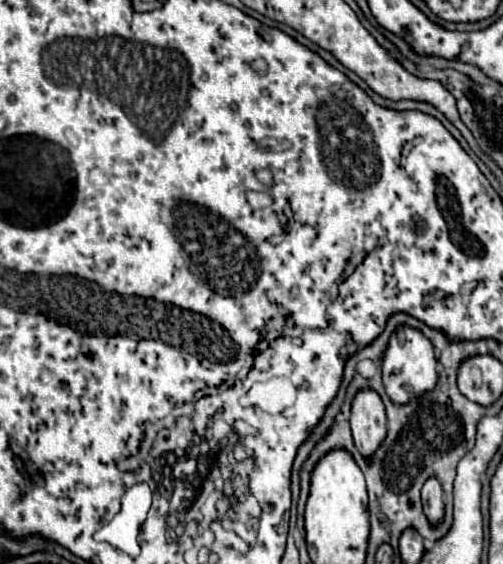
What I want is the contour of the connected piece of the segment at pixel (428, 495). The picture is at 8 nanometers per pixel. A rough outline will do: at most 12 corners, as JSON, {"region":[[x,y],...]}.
{"region":[[428,477],[422,487],[422,505],[430,523],[444,515],[442,485]]}

